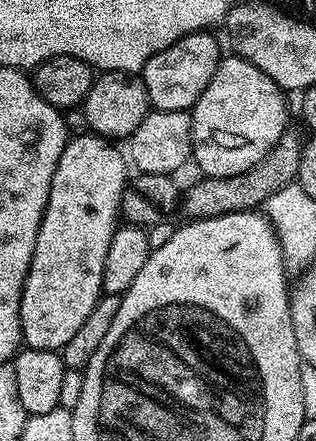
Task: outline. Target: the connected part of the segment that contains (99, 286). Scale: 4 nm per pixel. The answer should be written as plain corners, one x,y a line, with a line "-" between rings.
87,135
65,143
50,182
50,198
20,299
20,334
29,348
62,350
104,292
106,258
122,216
120,203
130,180
130,164
111,139

